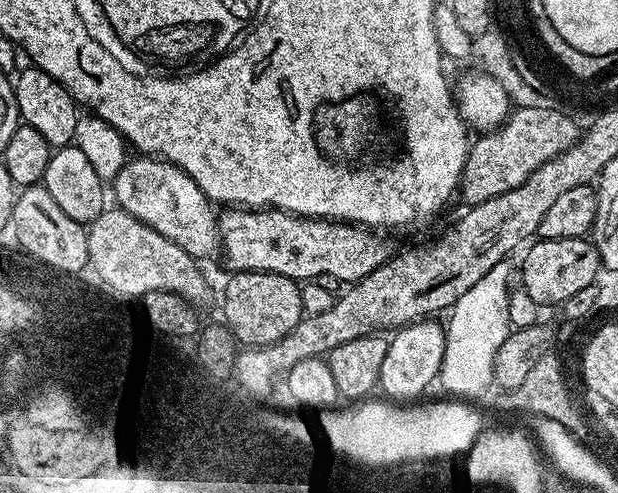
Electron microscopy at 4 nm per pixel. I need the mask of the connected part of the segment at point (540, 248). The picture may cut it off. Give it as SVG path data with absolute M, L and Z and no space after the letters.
M587 237L581 239L539 239L532 242L527 249L527 256L523 259L521 287L538 305L545 305L545 303L562 305L567 298L580 292L581 289L585 289L586 286L594 284L601 270L595 244Z

